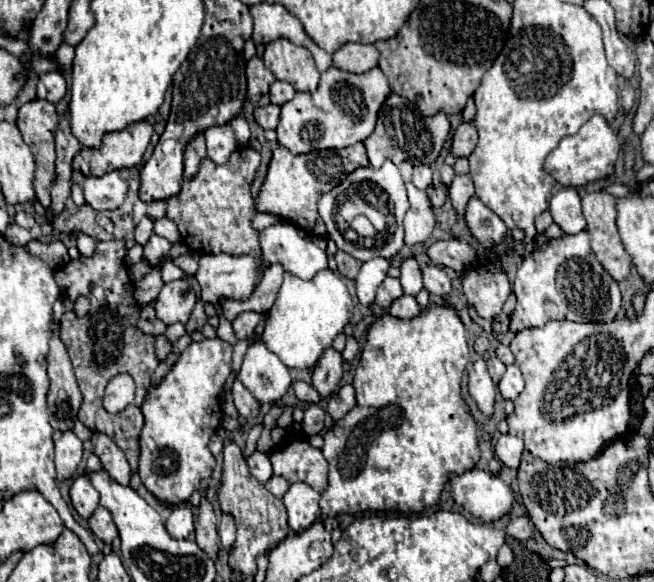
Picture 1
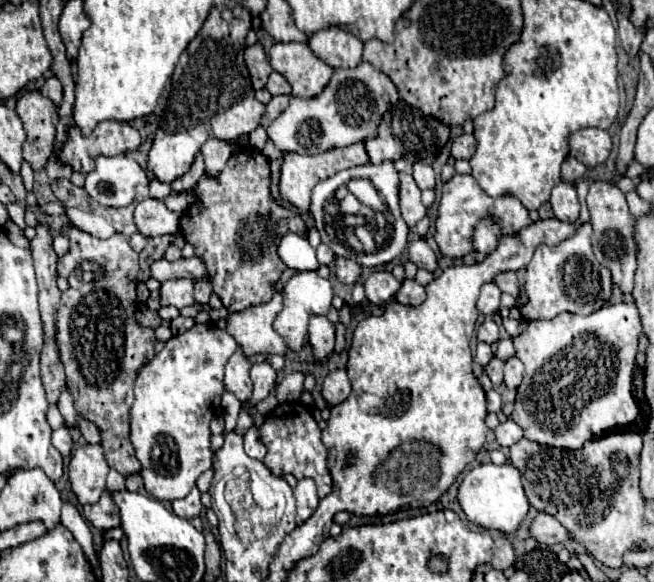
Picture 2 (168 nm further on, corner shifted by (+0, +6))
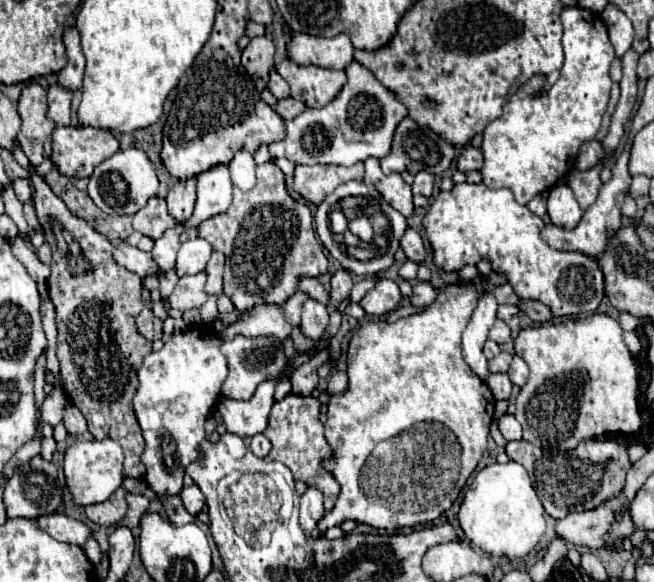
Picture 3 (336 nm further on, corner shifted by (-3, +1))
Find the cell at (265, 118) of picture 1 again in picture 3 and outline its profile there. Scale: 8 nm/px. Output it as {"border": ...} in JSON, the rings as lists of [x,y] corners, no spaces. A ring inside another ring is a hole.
{"border":[[[292,97],[280,99],[280,101],[276,103],[276,111],[278,111],[278,115],[282,115],[284,121],[294,119],[294,117],[300,115],[304,109],[306,109],[306,105],[304,105],[302,101],[298,101],[298,99],[292,99]]]}

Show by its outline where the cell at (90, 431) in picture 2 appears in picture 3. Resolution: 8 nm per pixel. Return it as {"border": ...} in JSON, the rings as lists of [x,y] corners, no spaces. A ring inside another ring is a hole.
{"border":[[[72,403],[64,407],[64,419],[62,419],[62,423],[64,423],[64,427],[68,429],[70,435],[84,435],[84,433],[88,433],[84,415],[82,415],[80,409],[74,407]]]}

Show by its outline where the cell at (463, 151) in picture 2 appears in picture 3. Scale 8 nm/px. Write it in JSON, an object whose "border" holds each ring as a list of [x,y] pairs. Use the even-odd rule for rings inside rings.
{"border":[[[466,145],[458,157],[458,169],[462,173],[470,173],[470,171],[480,171],[482,169],[482,163],[484,163],[484,157],[482,157],[482,151],[480,149],[474,149],[472,145]]]}

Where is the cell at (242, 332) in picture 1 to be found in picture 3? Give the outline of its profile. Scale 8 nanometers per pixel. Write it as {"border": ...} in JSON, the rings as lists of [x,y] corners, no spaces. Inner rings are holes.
{"border":[[[264,163],[256,167],[258,183],[252,191],[244,193],[240,189],[234,189],[234,201],[230,209],[222,215],[210,217],[200,223],[200,237],[204,237],[216,251],[222,251],[226,255],[226,269],[224,269],[224,293],[232,299],[238,311],[250,311],[256,305],[282,305],[286,299],[290,299],[300,279],[304,277],[318,277],[326,273],[328,259],[322,253],[322,243],[316,237],[316,231],[312,227],[312,215],[308,205],[294,201],[286,189],[284,173],[278,169],[278,165]]]}

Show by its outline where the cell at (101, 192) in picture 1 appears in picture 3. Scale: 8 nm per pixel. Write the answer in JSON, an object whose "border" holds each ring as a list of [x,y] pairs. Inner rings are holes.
{"border":[[[128,147],[128,149],[124,149],[124,151],[114,153],[112,157],[104,159],[104,161],[94,169],[94,173],[92,173],[92,177],[90,177],[90,183],[88,183],[88,195],[90,195],[90,199],[92,199],[104,213],[114,213],[114,215],[134,215],[136,211],[140,211],[140,209],[146,205],[146,201],[148,201],[150,197],[156,195],[156,191],[158,191],[156,171],[154,171],[148,155],[146,155],[142,149],[136,149],[136,147]],[[112,171],[120,173],[122,179],[128,183],[128,201],[126,201],[124,205],[116,205],[116,207],[110,207],[110,205],[104,201],[104,197],[102,197],[104,175],[108,175],[108,173],[112,173]]]}

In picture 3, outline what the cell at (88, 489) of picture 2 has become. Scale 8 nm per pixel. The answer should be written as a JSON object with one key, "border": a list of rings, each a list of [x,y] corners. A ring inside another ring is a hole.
{"border":[[[106,437],[102,441],[80,439],[80,441],[72,443],[64,453],[62,467],[64,467],[64,475],[66,475],[66,485],[70,489],[74,503],[86,507],[92,503],[106,501],[122,485],[122,479],[124,479],[122,461],[124,461],[122,447],[112,437]]]}

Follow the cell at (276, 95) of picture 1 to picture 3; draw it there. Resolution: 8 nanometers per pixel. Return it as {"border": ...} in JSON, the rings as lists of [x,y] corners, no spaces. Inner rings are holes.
{"border":[[[274,69],[270,71],[268,89],[272,91],[272,95],[274,95],[276,99],[286,99],[286,97],[290,97],[290,87],[288,87],[288,83],[286,83]]]}

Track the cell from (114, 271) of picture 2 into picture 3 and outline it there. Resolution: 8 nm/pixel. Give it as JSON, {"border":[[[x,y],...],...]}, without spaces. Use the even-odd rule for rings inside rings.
{"border":[[[32,169],[30,181],[34,187],[36,215],[42,225],[46,243],[52,249],[48,291],[52,291],[52,301],[58,311],[58,353],[56,355],[60,361],[60,377],[62,377],[64,391],[68,399],[82,411],[88,423],[88,431],[96,439],[104,439],[106,435],[110,435],[114,441],[122,445],[124,455],[128,457],[128,461],[124,461],[124,475],[144,477],[146,469],[140,461],[140,455],[144,451],[144,437],[132,409],[132,397],[138,389],[136,371],[142,365],[144,355],[152,351],[152,343],[136,331],[136,317],[140,315],[144,307],[144,301],[140,297],[142,281],[136,273],[114,263],[110,255],[110,241],[98,231],[94,231],[90,223],[72,215],[68,207],[64,205],[64,201],[52,193],[44,177],[36,173],[36,169]]]}

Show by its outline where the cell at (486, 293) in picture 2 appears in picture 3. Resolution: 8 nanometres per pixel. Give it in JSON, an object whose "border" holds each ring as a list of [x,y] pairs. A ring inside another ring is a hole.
{"border":[[[488,293],[482,295],[478,299],[478,305],[472,313],[472,319],[470,319],[470,323],[462,335],[464,359],[482,381],[486,381],[490,377],[488,359],[484,357],[482,347],[484,347],[484,341],[488,339],[490,327],[496,321],[496,309],[498,309],[498,303],[496,303],[494,295],[488,295]]]}

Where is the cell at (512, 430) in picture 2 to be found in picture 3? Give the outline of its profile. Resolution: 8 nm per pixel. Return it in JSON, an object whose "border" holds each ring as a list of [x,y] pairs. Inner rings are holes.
{"border":[[[506,413],[500,419],[496,419],[496,423],[498,423],[498,429],[500,429],[500,433],[504,435],[506,441],[518,441],[518,439],[522,439],[522,427],[514,419],[514,415]]]}

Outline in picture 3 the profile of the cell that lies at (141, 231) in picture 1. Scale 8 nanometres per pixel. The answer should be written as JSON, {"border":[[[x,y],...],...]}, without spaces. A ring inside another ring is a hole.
{"border":[[[150,197],[146,207],[134,215],[134,229],[150,239],[160,239],[166,229],[174,227],[174,219],[166,209],[166,201],[160,197]]]}

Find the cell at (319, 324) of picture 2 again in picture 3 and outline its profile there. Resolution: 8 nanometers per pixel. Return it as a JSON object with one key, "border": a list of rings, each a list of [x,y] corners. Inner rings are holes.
{"border":[[[308,299],[308,301],[304,303],[304,307],[302,307],[300,331],[302,331],[306,337],[318,341],[318,339],[322,337],[326,325],[328,325],[328,309],[326,309],[326,305],[322,305],[322,303],[316,301],[316,299]]]}

